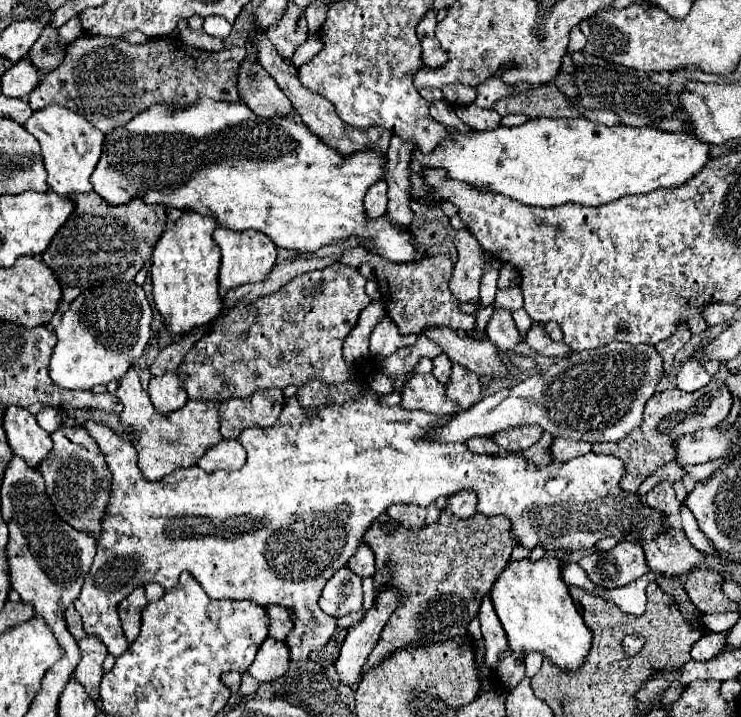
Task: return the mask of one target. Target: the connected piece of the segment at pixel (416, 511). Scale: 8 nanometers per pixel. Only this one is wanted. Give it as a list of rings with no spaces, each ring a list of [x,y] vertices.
[[[433,502],[429,506],[415,506],[415,504],[395,504],[387,510],[389,516],[393,516],[395,520],[401,520],[407,528],[419,528],[419,526],[427,526],[431,522],[437,522],[437,516],[441,514],[441,504]]]

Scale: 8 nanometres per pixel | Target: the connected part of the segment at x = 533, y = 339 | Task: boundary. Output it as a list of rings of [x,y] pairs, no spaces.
[[[535,322],[529,332],[525,334],[525,342],[541,356],[565,356],[567,352],[571,352],[571,348],[565,348],[563,342],[557,344],[549,338],[549,334],[545,332],[545,324]]]

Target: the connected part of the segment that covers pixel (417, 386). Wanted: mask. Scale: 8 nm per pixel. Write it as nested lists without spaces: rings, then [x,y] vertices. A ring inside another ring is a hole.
[[[415,374],[403,386],[401,406],[407,410],[419,408],[419,410],[425,410],[437,416],[455,414],[459,410],[459,406],[447,398],[445,386],[437,384],[433,374]]]

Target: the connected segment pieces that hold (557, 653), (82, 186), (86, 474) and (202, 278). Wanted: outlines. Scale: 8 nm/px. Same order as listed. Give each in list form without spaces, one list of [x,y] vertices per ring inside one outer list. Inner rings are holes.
[[[553,556],[535,562],[531,558],[515,560],[507,564],[491,588],[495,612],[509,638],[509,654],[501,658],[497,668],[501,684],[507,690],[513,690],[523,680],[525,664],[519,660],[531,652],[541,652],[545,658],[551,658],[555,666],[571,672],[577,670],[589,654],[593,636],[569,596],[569,588],[561,576],[561,566],[563,560]]]
[[[47,106],[37,110],[27,122],[27,132],[31,132],[39,144],[41,154],[47,170],[47,184],[55,194],[77,194],[77,192],[91,192],[93,184],[89,176],[93,174],[97,160],[101,156],[103,146],[103,132],[97,130],[89,120],[65,106]]]
[[[63,426],[51,434],[55,446],[49,458],[39,464],[39,472],[45,478],[47,494],[57,510],[57,514],[81,532],[99,532],[101,518],[105,516],[105,502],[109,502],[111,492],[111,472],[107,470],[105,458],[97,442],[89,436],[85,428]]]
[[[185,212],[183,218],[169,226],[151,258],[151,282],[153,282],[153,302],[159,310],[163,324],[175,336],[191,334],[195,328],[209,326],[223,310],[223,300],[219,296],[219,248],[211,238],[217,228],[215,220],[195,212]]]

